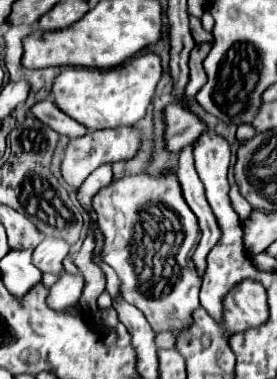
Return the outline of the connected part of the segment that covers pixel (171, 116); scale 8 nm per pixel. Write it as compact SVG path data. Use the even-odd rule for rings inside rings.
M171 103L163 109L163 121L165 149L169 153L177 153L181 147L193 143L205 131L205 123L191 109L181 107L179 103Z

